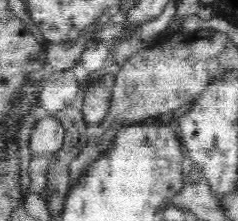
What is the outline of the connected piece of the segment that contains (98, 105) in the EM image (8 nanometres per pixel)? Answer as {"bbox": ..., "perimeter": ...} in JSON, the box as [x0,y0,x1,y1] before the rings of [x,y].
{"bbox":[78,71,113,124],"perimeter":[[[112,71],[90,78],[85,83],[78,106],[84,113],[86,122],[100,124],[106,118],[111,106],[113,84]]]}

